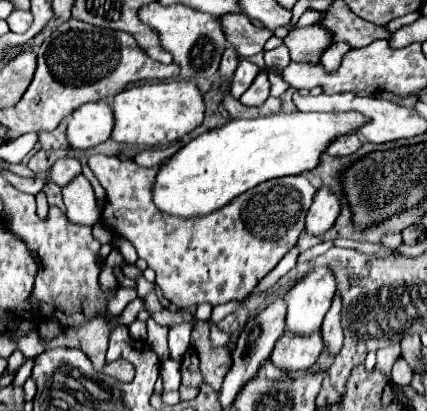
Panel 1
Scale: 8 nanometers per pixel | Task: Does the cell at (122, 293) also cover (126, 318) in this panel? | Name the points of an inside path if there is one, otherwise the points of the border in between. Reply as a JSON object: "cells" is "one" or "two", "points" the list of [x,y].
{"cells":"two","points":[[118,317],[123,312],[125,307],[135,298],[138,297]]}

